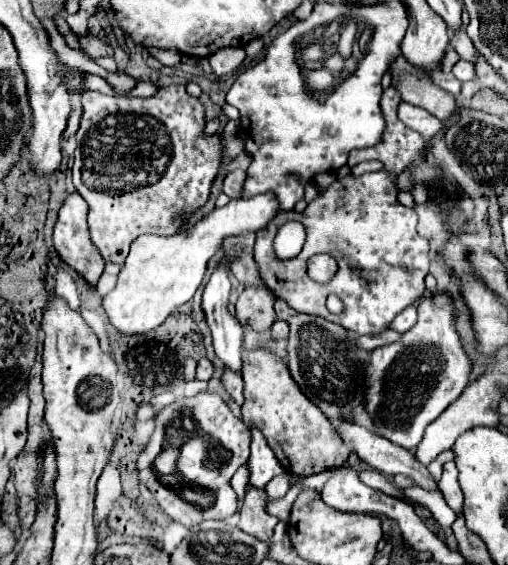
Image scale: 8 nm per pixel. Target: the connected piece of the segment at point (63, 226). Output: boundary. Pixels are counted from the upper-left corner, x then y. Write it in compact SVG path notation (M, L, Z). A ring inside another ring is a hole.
M77 192L69 194L63 208L60 208L58 212L57 224L55 224L55 232L53 232L53 242L55 242L55 248L61 256L61 260L67 262L73 270L77 270L91 286L95 286L99 276L103 274L105 260L99 254L99 250L95 248L95 244L91 244L91 236L87 232L87 204Z

